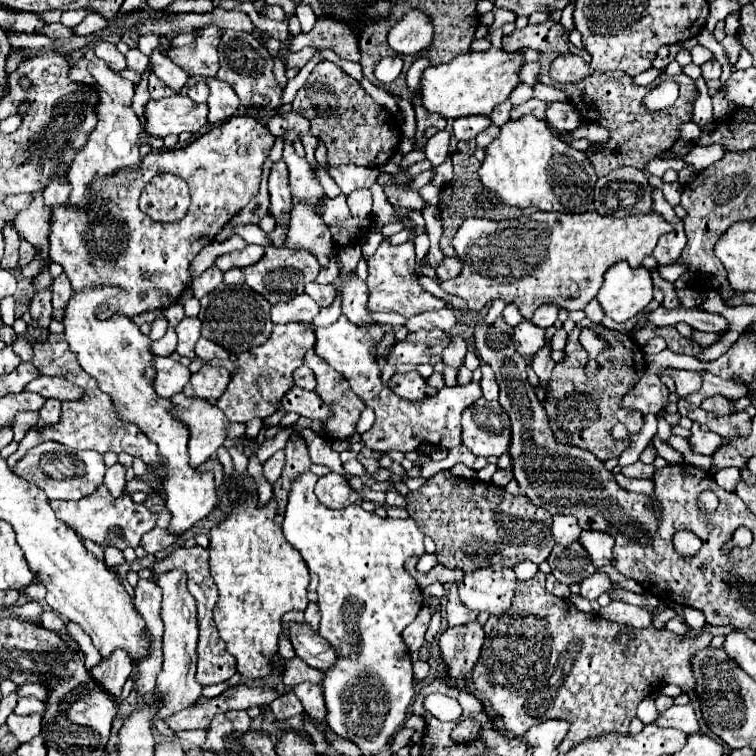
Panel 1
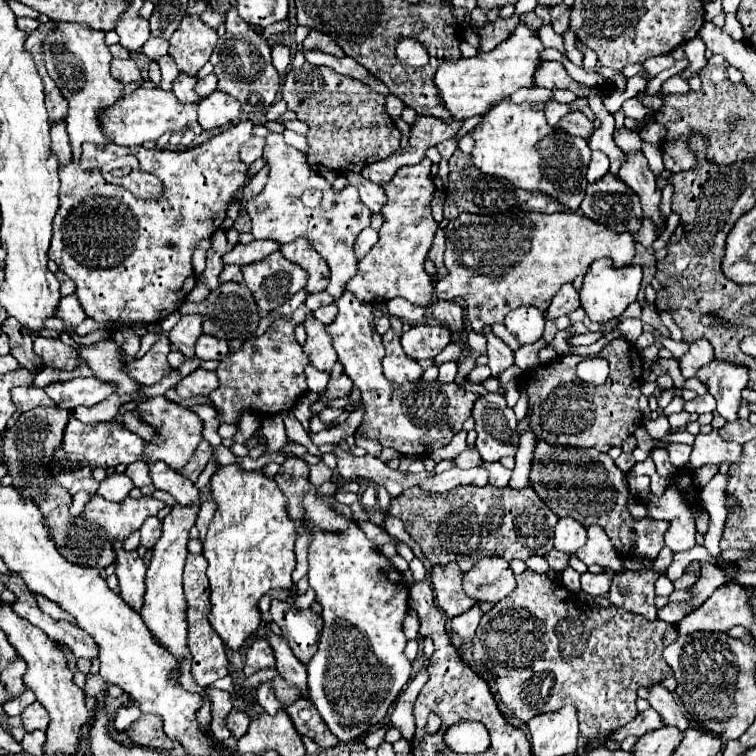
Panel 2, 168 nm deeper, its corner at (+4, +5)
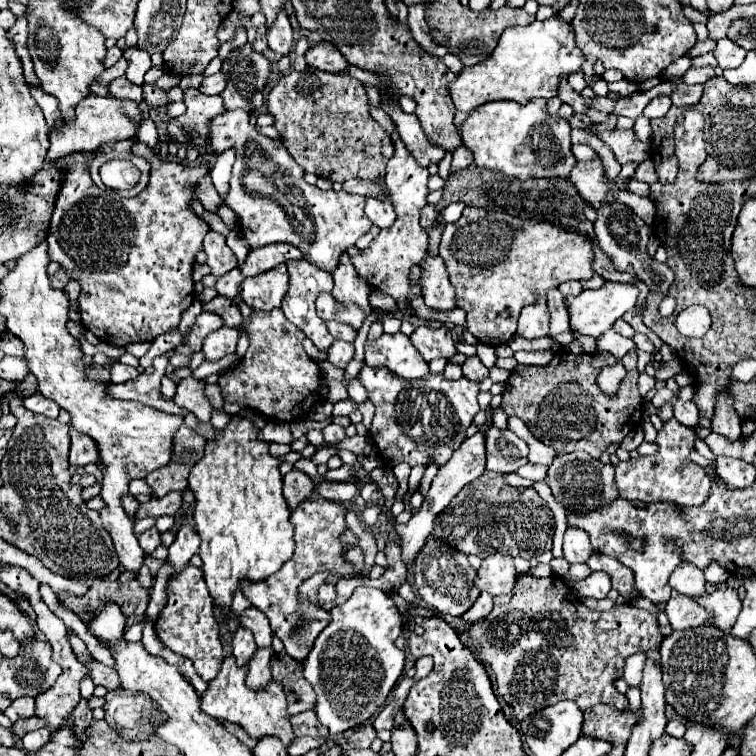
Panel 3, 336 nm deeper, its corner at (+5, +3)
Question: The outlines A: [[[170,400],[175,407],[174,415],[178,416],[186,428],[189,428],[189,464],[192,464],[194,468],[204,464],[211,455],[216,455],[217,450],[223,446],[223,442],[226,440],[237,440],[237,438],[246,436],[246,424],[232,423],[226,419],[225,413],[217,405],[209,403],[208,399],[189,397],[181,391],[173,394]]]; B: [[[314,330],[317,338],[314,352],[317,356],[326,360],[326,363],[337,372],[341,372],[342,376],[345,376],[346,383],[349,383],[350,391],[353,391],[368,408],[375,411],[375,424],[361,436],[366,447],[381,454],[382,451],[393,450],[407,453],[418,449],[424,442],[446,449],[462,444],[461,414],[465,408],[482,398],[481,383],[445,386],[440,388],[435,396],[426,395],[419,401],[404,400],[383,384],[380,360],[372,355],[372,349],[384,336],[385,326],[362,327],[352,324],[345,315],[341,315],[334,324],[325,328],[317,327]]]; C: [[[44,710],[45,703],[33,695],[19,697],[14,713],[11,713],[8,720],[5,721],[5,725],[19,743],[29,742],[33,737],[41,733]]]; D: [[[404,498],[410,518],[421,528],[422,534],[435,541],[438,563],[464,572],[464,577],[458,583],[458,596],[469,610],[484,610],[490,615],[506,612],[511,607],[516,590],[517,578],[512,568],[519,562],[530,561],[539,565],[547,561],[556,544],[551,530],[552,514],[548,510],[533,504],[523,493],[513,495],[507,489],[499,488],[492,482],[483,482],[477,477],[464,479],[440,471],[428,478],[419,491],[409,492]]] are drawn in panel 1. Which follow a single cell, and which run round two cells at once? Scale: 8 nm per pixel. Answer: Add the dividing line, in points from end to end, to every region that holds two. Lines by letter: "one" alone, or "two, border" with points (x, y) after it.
A: one
B: one
C: two, border (13, 713), (20, 715), (41, 714)
D: two, border (511, 569), (506, 565), (495, 563), (476, 567), (464, 573)

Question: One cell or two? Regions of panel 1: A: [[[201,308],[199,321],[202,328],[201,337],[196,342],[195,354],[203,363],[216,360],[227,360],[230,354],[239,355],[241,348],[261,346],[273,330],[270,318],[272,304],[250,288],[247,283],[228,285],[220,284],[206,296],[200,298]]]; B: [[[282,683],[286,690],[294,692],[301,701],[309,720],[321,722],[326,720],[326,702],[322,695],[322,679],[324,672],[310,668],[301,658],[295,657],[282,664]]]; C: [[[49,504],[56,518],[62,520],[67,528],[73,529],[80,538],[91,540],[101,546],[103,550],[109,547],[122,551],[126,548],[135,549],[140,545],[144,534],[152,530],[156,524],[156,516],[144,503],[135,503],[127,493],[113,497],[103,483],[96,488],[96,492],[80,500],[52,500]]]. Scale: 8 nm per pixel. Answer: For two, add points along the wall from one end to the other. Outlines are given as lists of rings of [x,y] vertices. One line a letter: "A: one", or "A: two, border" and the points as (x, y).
A: two, border (201, 337), (210, 339), (230, 353)
B: two, border (320, 686), (311, 681), (303, 681), (297, 683), (292, 690)
C: one

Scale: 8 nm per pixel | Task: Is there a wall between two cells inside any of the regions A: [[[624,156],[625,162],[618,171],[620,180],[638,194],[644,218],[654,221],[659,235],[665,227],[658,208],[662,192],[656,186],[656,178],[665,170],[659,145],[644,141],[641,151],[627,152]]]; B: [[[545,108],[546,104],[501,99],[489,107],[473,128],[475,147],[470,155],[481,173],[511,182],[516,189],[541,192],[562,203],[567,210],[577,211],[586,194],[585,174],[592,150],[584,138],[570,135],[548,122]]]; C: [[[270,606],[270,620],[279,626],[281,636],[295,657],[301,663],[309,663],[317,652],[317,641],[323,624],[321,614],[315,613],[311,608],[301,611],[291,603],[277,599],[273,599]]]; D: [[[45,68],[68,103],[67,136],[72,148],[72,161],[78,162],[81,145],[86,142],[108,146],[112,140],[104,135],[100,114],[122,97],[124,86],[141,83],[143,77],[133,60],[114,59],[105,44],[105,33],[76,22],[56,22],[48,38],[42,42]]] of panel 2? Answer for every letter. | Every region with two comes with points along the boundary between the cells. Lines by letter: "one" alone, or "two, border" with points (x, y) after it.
A: two, border (641, 150), (648, 168), (656, 177)
B: one
C: one
D: two, border (114, 59), (112, 61), (112, 75), (123, 86)

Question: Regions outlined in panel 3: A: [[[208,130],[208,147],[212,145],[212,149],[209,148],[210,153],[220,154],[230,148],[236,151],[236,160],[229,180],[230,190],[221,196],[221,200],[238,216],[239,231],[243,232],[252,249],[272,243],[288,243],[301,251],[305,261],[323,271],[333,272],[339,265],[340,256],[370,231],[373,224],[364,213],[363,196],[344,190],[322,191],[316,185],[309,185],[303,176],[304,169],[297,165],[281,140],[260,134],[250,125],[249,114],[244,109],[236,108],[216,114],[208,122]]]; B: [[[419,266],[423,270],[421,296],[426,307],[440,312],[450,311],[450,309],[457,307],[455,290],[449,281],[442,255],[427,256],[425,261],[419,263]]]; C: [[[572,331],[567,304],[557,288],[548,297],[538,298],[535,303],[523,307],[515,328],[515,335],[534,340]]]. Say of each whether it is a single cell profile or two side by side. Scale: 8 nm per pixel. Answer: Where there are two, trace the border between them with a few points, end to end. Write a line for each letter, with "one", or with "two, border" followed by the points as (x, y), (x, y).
A: one
B: one
C: two, border (546, 299), (549, 316), (549, 335)

